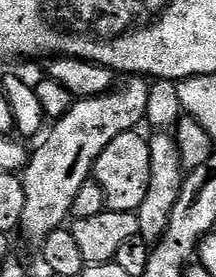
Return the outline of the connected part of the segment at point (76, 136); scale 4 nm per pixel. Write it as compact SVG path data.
M131 77L127 84L116 86L92 99L81 99L75 102L73 109L65 117L54 120L55 127L42 140L36 151L30 152L26 167L21 172L25 189L25 213L21 213L18 230L29 242L41 245L49 233L64 226L71 219L73 200L81 185L92 178L97 157L121 133L133 131L146 120L149 109L149 95L152 84L143 77Z

